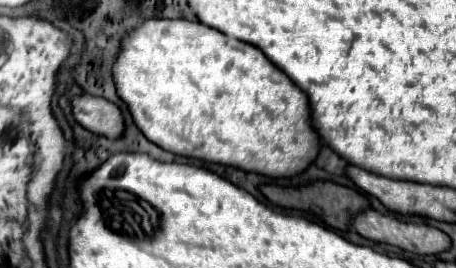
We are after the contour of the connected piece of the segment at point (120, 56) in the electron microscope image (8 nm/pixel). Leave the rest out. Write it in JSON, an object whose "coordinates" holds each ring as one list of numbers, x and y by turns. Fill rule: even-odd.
{"coordinates":[[145,19,141,25,137,25,135,29,127,31,121,37,121,49,115,55,113,67,111,67,111,77,117,89,119,99,129,107,129,113,135,121,135,125,139,127,139,131,153,141,155,145,163,147,165,151,171,151,175,155,183,155,183,157,195,157,195,159,203,159,209,163,223,163,223,165,233,165,239,167,243,171,253,171,253,173,261,173,267,177,287,177,287,175,295,175,299,171,303,171,317,155,317,147,319,147,319,137,317,133,311,129,309,125,309,103,307,103,307,95,299,91,297,85,293,85,293,81,289,81,289,77,277,69,257,47,231,39,227,35,223,35,217,29,211,29,209,25,203,25,199,21,187,21,187,19]]}

